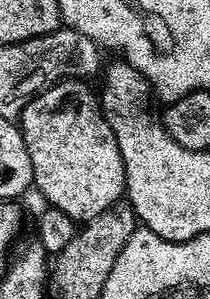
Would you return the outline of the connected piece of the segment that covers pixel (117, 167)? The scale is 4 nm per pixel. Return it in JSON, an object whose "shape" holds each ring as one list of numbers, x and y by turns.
{"shape":[[63,80,57,82,55,86,49,86,38,97,33,98,31,102,22,109,22,117,20,119,20,129,24,136,24,144,28,148,28,156,32,160,32,172,34,173,33,185,38,186,38,190,42,194,46,194,46,202,52,204,56,208,60,208,64,212,68,212,68,216,72,216,76,220,85,220,88,218,95,218,100,216,102,210,107,210,112,202,119,201,120,188,125,187,126,173,124,172,124,164,118,156,118,145,116,140,110,133,110,125,102,111,102,103,94,94,89,90,87,83,82,80]]}

